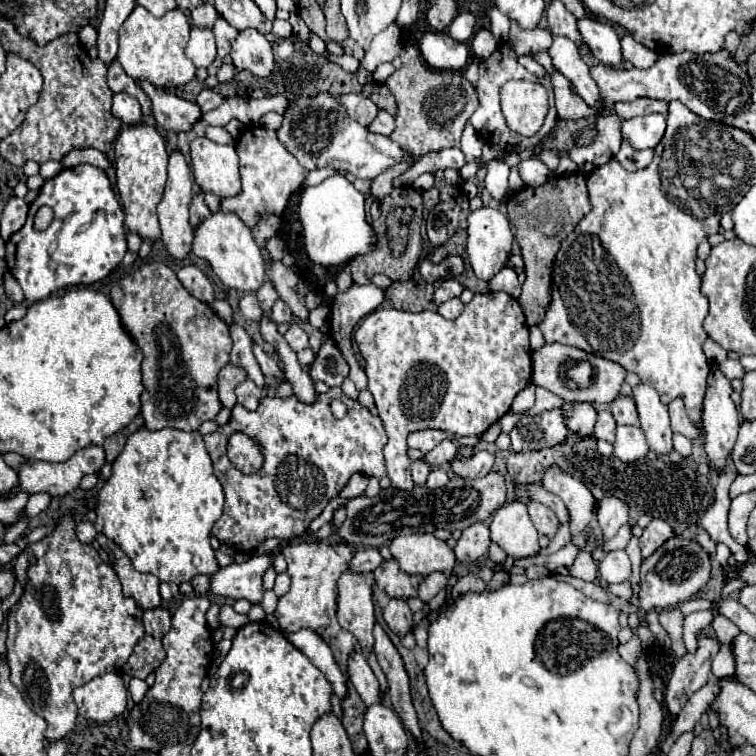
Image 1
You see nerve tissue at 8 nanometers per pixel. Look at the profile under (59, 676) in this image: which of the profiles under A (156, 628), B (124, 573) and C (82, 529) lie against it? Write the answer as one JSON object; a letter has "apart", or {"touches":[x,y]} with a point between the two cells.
{"A":{"touches":[142,622]},"B":{"touches":[123,590]},"C":{"touches":[78,538]}}

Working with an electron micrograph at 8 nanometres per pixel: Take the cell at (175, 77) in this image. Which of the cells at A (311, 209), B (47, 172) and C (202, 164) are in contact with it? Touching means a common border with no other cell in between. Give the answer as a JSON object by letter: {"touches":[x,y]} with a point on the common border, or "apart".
{"A":"apart","B":"apart","C":"apart"}

